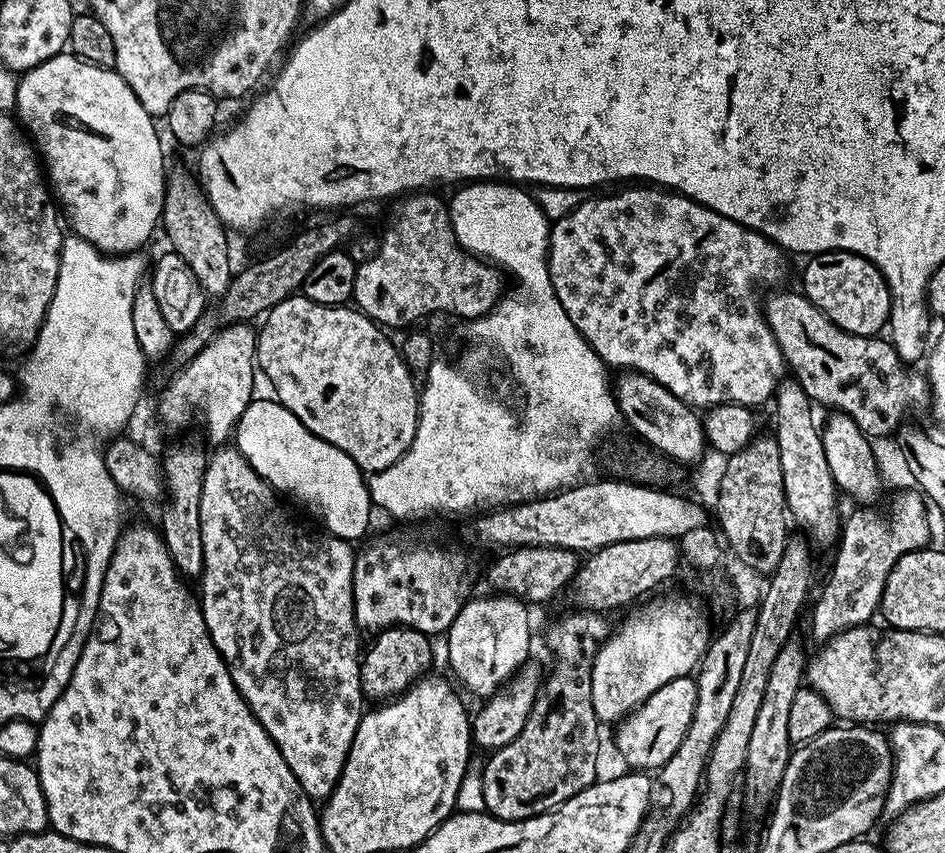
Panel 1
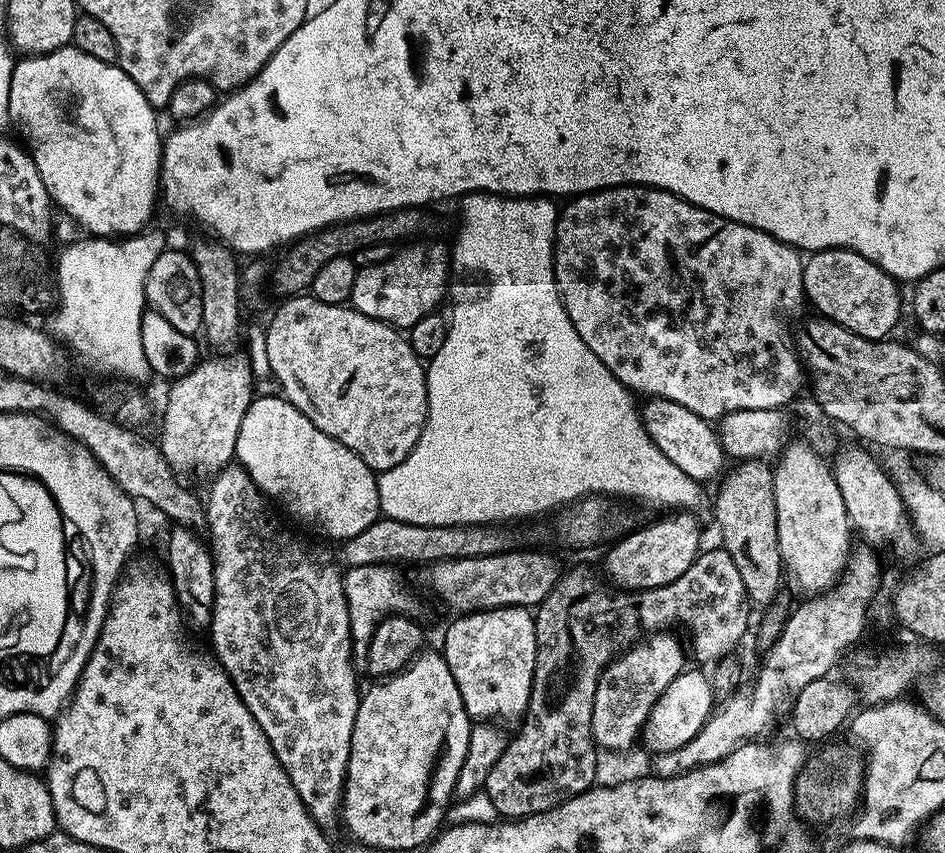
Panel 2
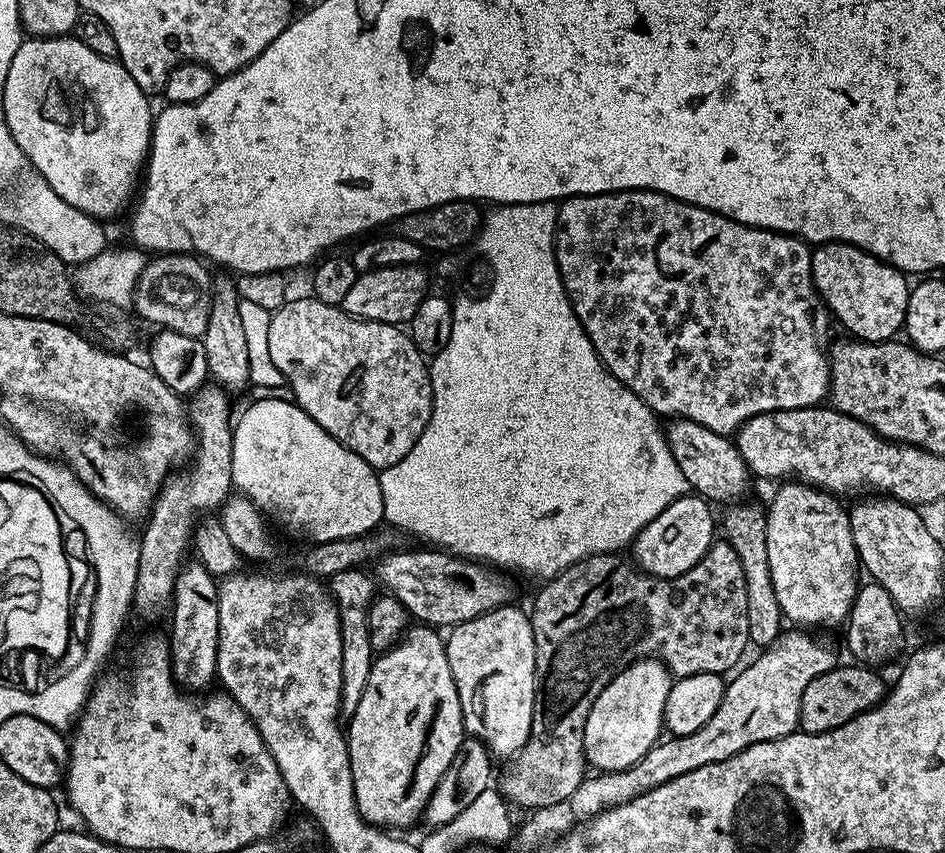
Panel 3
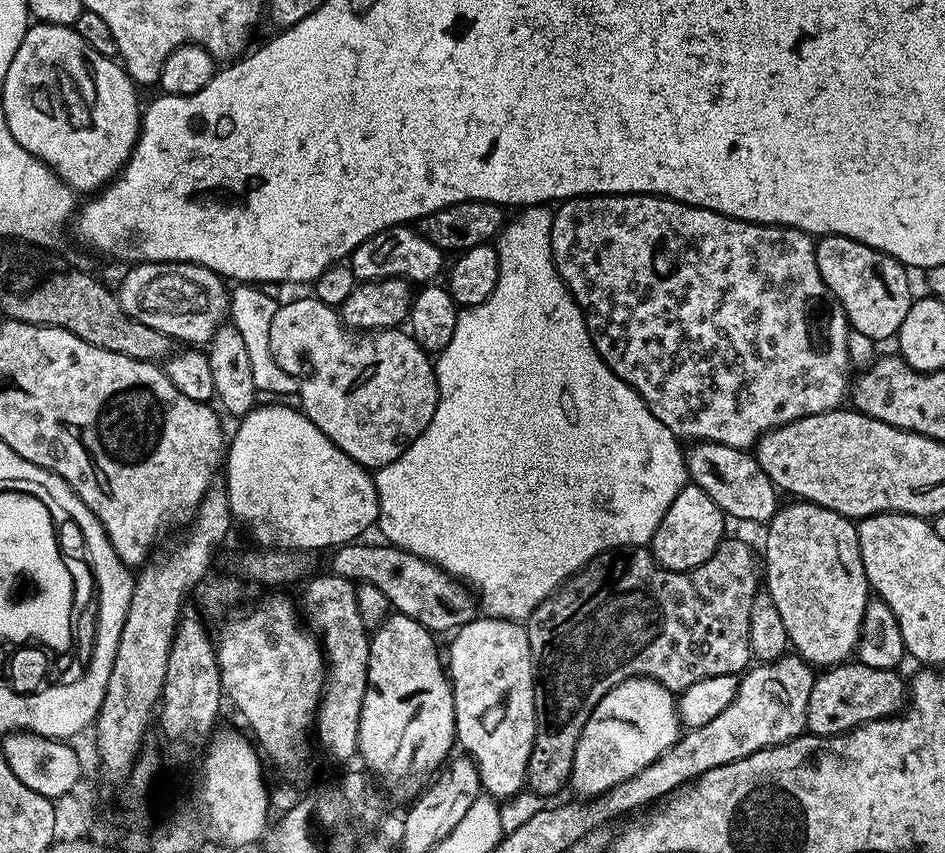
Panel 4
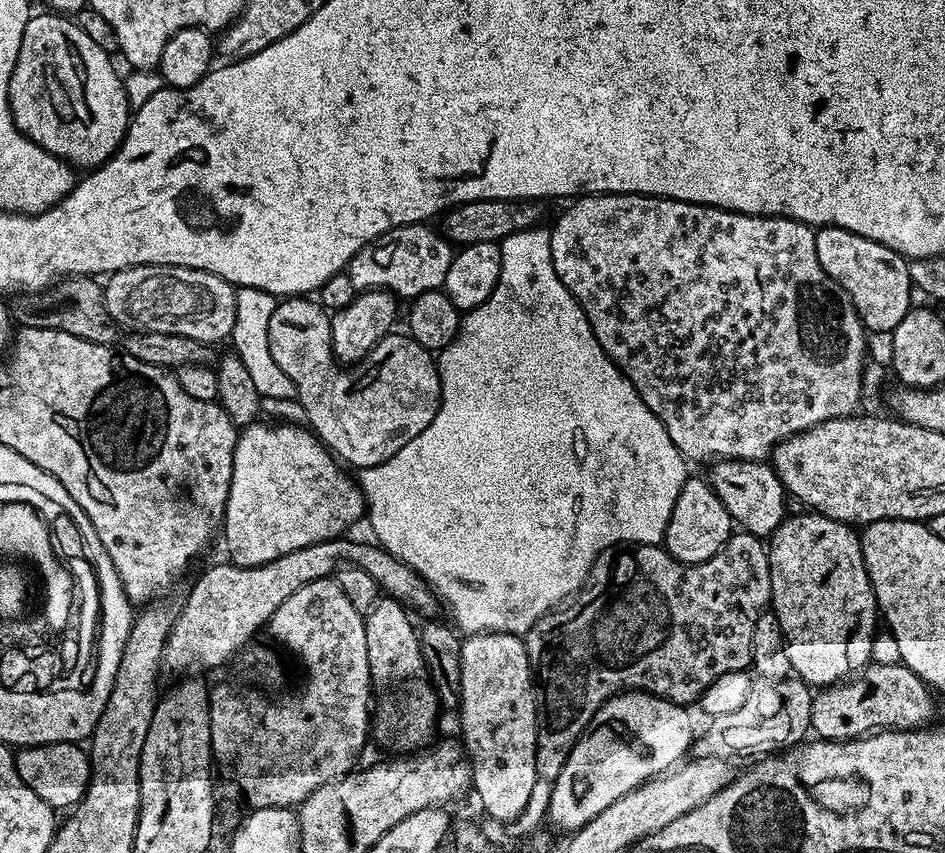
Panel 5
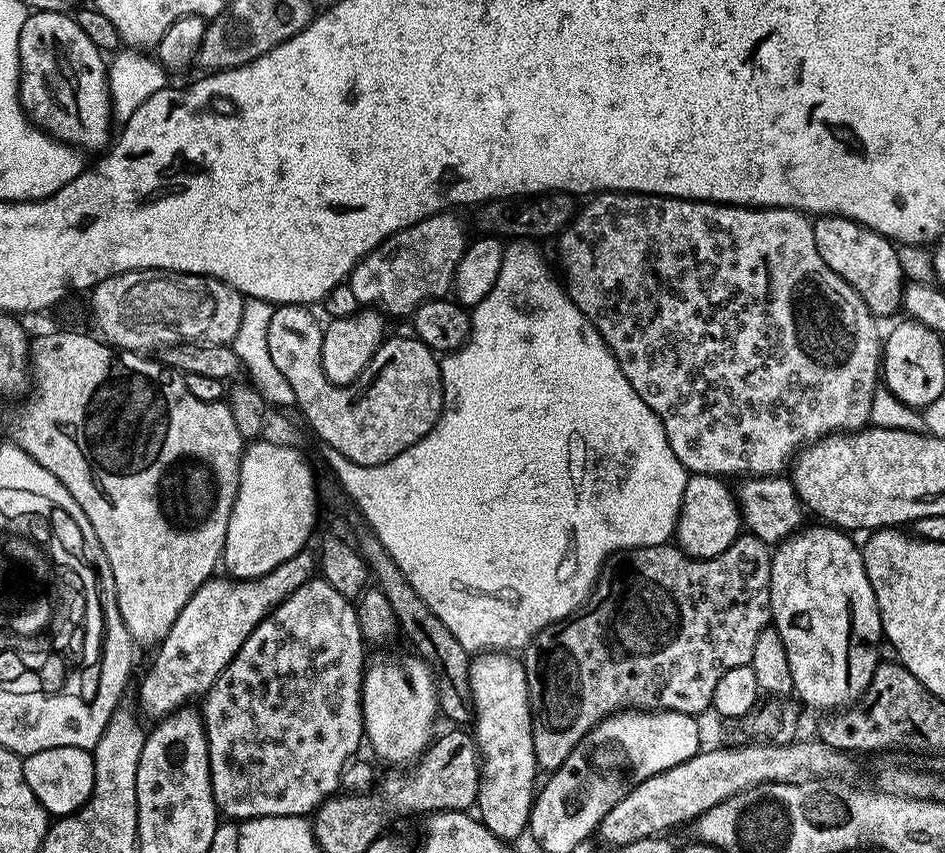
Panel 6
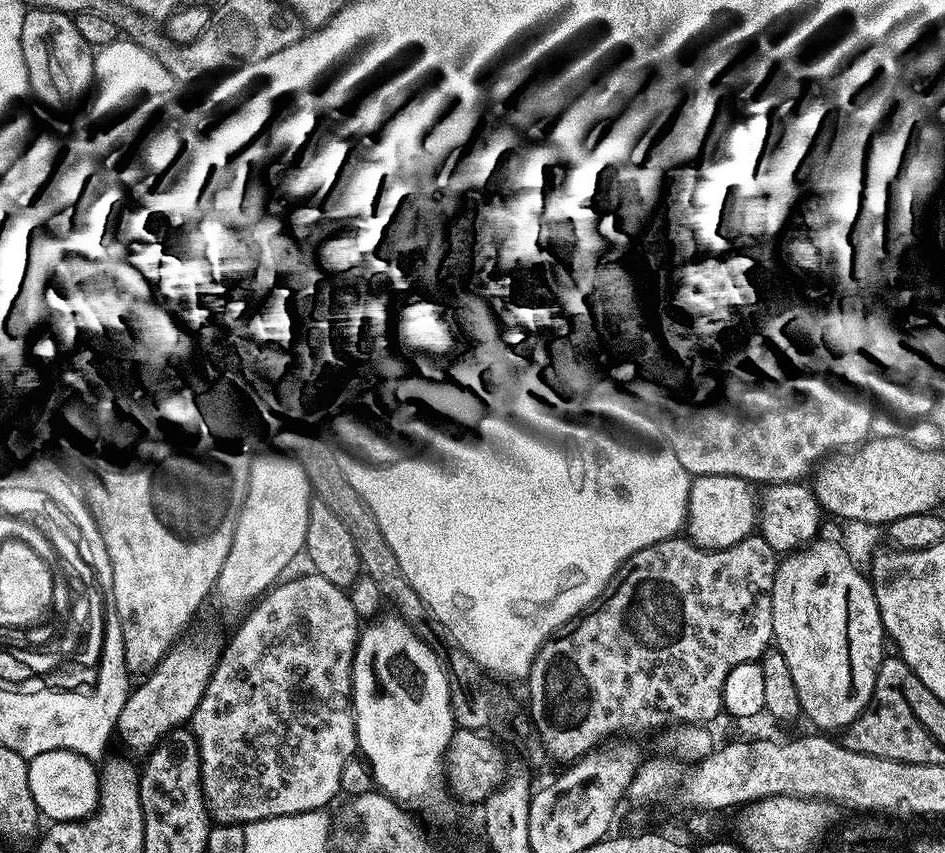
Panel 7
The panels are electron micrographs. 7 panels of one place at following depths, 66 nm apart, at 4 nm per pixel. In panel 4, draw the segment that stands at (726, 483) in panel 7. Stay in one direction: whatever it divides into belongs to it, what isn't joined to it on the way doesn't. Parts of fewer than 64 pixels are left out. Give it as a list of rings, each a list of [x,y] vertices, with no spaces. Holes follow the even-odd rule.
[[[689,482],[680,490],[678,498],[674,498],[670,510],[666,510],[658,530],[652,536],[652,557],[666,570],[694,570],[702,566],[702,562],[709,560],[718,550],[720,543],[726,539],[724,523],[724,511],[716,505],[714,498],[710,498],[710,494],[706,494],[706,490],[702,490],[697,484]]]

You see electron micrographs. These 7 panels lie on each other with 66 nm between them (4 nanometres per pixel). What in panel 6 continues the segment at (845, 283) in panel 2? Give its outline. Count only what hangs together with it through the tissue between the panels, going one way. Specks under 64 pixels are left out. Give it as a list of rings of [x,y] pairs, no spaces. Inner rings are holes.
[[[821,216],[812,229],[822,262],[859,294],[873,316],[883,318],[901,311],[906,279],[898,264],[897,245],[893,241],[845,216]]]

